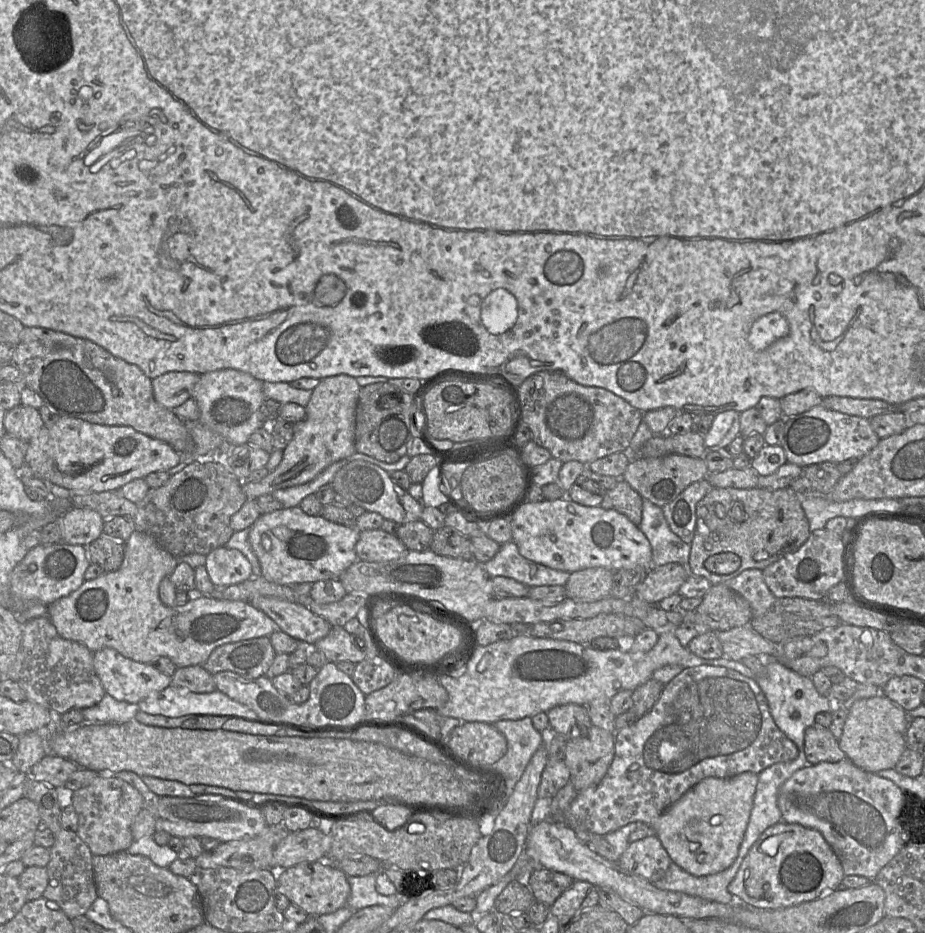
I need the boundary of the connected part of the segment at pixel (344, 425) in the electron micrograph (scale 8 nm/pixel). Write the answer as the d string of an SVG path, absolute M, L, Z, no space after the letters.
M339 374L319 379L305 406L305 419L294 423L294 434L283 450L280 464L258 482L244 482L242 489L247 500L292 486L306 484L333 463L346 459L356 452L354 446L355 412L361 386L352 376Z

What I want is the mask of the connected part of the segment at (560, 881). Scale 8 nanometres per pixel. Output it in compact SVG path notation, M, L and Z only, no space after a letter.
M535 867L529 876L529 887L535 900L549 907L573 882L571 876L545 867Z

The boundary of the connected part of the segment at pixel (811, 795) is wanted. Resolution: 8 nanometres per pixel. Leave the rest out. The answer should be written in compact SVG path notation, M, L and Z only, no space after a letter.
M848 758L798 769L781 785L777 803L782 821L821 832L839 858L845 875L874 879L907 845L907 825L903 826L903 819L908 801L901 788L889 779L862 770Z

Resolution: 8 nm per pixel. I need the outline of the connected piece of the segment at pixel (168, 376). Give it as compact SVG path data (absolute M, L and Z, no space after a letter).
M172 371L151 379L154 399L164 408L173 410L191 397L200 376L192 372Z

